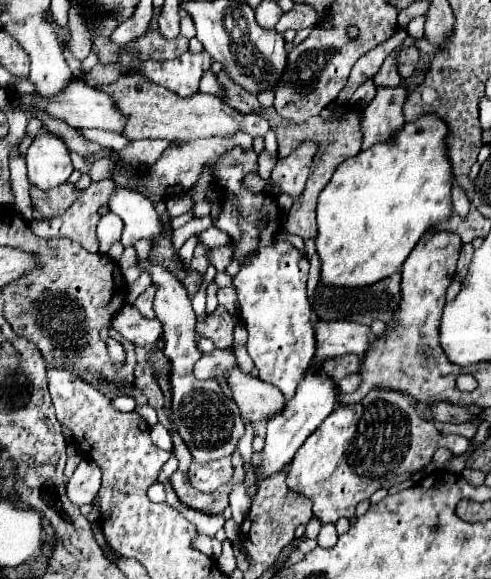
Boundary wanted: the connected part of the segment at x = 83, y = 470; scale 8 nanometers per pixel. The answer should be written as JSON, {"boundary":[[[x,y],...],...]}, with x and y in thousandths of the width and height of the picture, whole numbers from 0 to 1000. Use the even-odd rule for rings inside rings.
{"boundary":[[[169,791],[165,801],[153,808],[145,829],[136,832],[136,857],[153,874],[185,870],[202,839],[206,839],[206,808],[189,794]]]}

